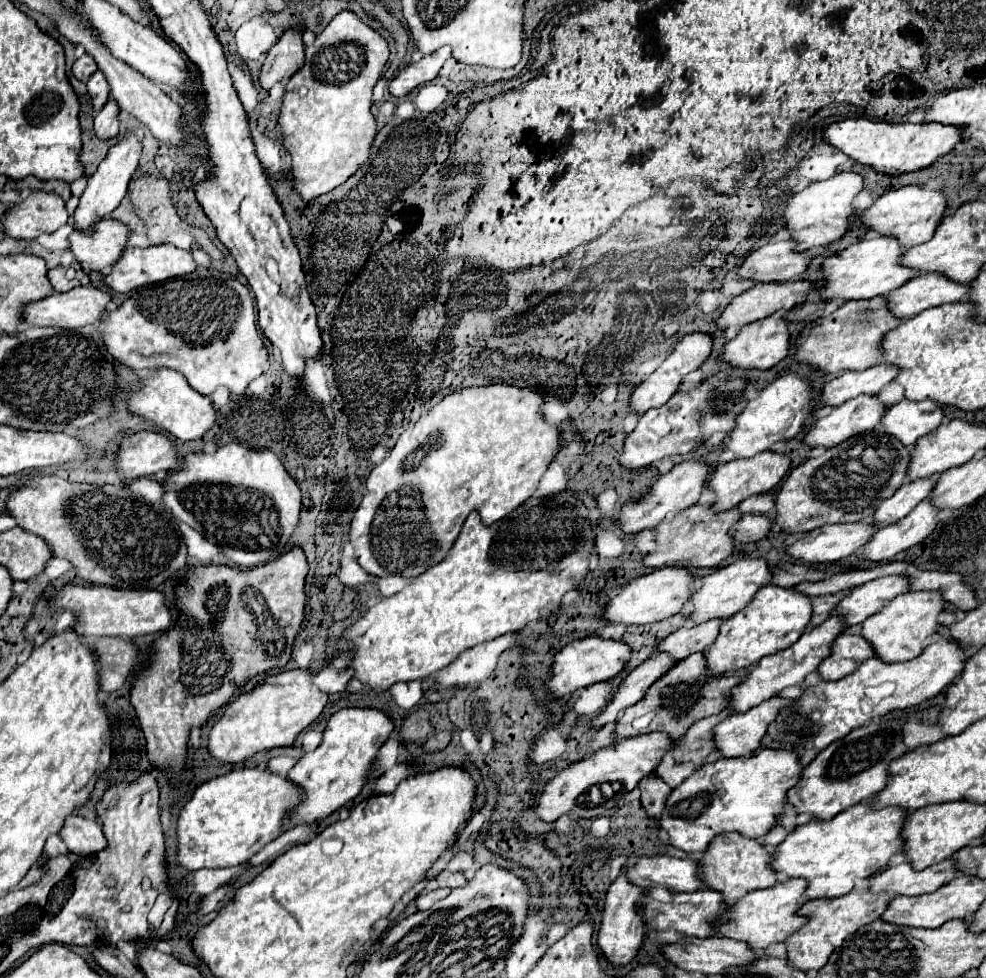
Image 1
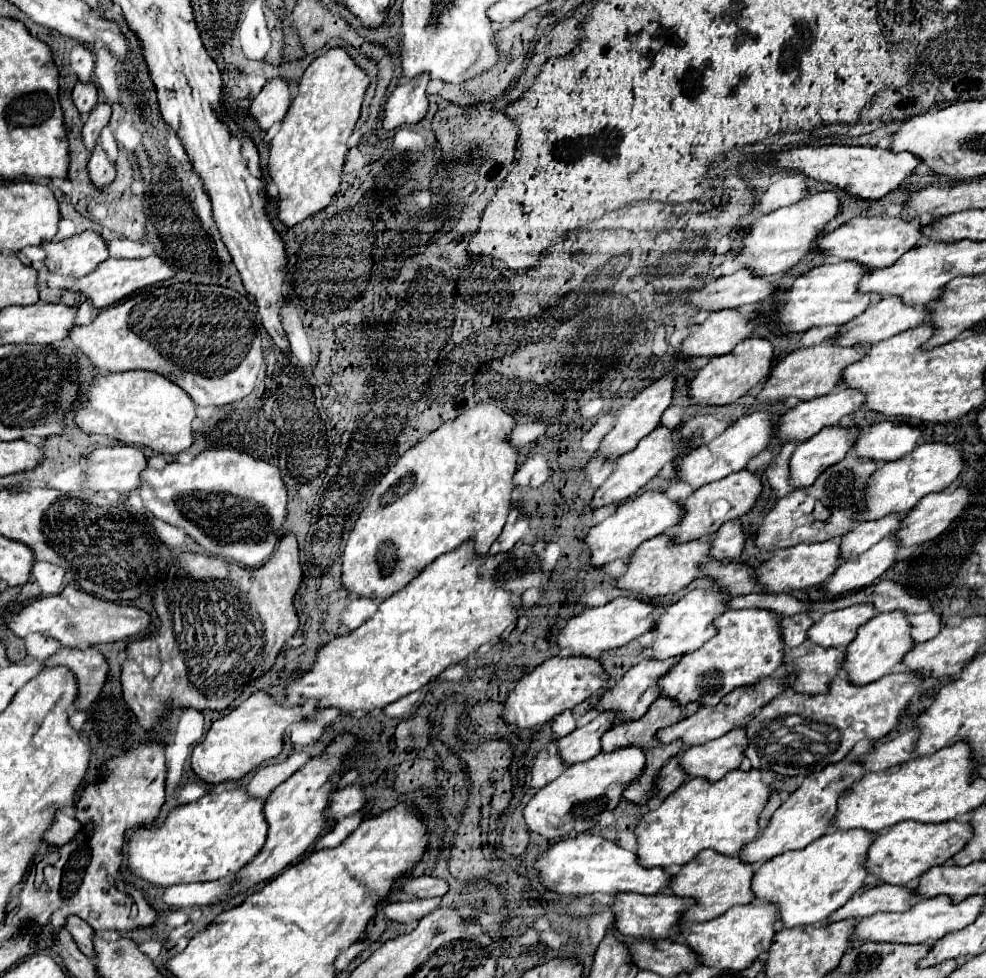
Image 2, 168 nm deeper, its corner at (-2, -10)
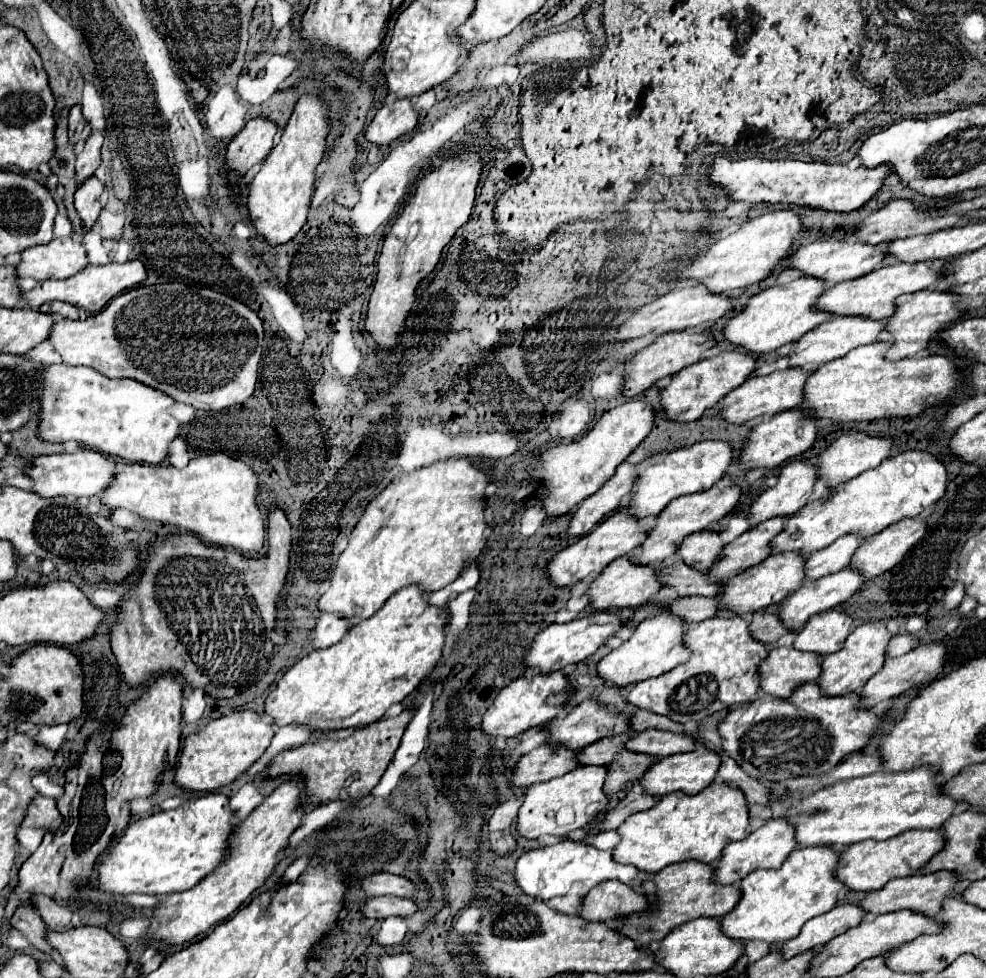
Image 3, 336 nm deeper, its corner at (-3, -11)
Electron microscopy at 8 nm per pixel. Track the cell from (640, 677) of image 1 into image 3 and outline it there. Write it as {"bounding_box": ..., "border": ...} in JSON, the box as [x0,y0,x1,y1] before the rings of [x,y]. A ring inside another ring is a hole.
{"bounding_box":[511,746,577,788],"border":[[[539,746],[525,754],[511,774],[511,784],[519,788],[527,788],[535,782],[547,782],[557,776],[563,776],[577,768],[575,752],[559,746],[557,750],[551,750],[551,746]]]}

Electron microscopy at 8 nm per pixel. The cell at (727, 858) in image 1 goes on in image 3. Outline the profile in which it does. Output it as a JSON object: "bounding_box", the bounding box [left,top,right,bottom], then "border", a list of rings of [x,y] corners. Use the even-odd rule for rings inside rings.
{"bounding_box":[607,860,741,948],"border":[[[695,860],[671,864],[641,884],[641,892],[649,900],[651,908],[643,912],[633,912],[625,918],[613,918],[607,922],[607,926],[631,938],[637,944],[637,948],[647,948],[651,942],[663,940],[675,926],[683,922],[695,918],[721,918],[733,910],[741,894],[735,886],[721,886],[715,884],[711,878],[713,866],[709,864],[701,864]]]}

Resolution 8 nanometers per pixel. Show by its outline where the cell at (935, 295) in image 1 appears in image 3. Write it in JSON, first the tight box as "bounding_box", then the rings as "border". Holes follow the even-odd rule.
{"bounding_box":[787,316,885,368],"border":[[[835,316],[821,326],[809,330],[801,340],[797,340],[797,346],[793,352],[787,354],[789,366],[791,368],[817,368],[829,360],[845,356],[849,350],[865,344],[877,342],[885,332],[885,322],[879,320],[869,320],[869,318],[859,318],[859,316]]]}

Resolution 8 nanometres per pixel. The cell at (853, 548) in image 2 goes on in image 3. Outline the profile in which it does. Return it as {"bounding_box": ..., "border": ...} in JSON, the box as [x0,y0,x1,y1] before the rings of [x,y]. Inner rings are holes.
{"bounding_box":[805,534,861,580],"border":[[[847,534],[827,546],[825,550],[813,552],[805,558],[805,580],[817,580],[827,574],[835,574],[837,570],[843,570],[849,566],[853,552],[859,548],[861,538]]]}

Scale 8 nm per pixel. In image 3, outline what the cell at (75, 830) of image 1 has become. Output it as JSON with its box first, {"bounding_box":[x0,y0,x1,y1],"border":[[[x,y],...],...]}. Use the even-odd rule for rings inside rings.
{"bounding_box":[23,796,63,828],"border":[[[35,796],[33,802],[27,806],[25,818],[23,818],[23,826],[35,826],[35,828],[57,828],[63,822],[61,814],[57,812],[55,800],[53,798],[45,798],[45,796]]]}

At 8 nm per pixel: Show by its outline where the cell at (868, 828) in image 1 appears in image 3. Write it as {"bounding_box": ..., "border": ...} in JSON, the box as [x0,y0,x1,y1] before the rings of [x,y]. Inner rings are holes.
{"bounding_box":[721,846,843,944],"border":[[[809,846],[795,848],[777,870],[753,870],[739,884],[741,900],[721,918],[723,934],[733,940],[763,940],[767,944],[783,944],[793,938],[809,918],[825,914],[825,910],[831,910],[837,904],[837,894],[843,888],[833,876],[837,860],[839,854],[831,848]]]}

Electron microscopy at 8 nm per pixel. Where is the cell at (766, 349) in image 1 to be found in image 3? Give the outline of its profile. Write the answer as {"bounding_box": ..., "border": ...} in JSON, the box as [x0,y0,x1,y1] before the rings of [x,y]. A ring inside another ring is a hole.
{"bounding_box":[661,350,755,422],"border":[[[729,350],[719,352],[711,358],[697,362],[695,366],[687,366],[677,372],[667,388],[661,390],[661,412],[673,422],[691,422],[703,416],[703,410],[713,408],[725,394],[741,386],[751,372],[755,370],[755,360],[743,350]]]}

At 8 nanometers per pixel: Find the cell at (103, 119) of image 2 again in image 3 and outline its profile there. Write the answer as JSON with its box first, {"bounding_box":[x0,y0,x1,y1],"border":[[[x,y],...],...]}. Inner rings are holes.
{"bounding_box":[75,130,103,186],"border":[[[97,130],[93,132],[81,154],[77,154],[77,164],[75,164],[75,174],[77,174],[77,186],[81,186],[87,178],[91,178],[95,174],[95,170],[101,164],[101,144],[103,144],[103,132]]]}

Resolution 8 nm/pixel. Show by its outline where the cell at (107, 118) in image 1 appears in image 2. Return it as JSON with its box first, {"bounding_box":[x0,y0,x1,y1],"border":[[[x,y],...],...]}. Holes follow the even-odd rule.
{"bounding_box":[88,145,116,187],"border":[[[96,145],[94,151],[92,151],[92,157],[88,161],[88,173],[90,173],[90,179],[96,187],[108,185],[116,175],[114,163],[108,159],[106,151],[100,145]]]}

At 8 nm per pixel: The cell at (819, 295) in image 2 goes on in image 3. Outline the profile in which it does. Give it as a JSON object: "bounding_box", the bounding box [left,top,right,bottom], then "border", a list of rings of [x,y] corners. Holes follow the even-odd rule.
{"bounding_box":[723,278,831,354],"border":[[[799,278],[783,286],[765,288],[759,294],[751,296],[747,306],[739,314],[727,320],[727,324],[723,326],[723,336],[731,344],[741,346],[747,352],[755,352],[755,354],[773,352],[789,342],[795,342],[805,332],[813,330],[815,326],[831,318],[831,314],[811,310],[813,302],[819,298],[819,294],[823,294],[823,290],[825,290],[825,282],[819,282],[817,278]]]}

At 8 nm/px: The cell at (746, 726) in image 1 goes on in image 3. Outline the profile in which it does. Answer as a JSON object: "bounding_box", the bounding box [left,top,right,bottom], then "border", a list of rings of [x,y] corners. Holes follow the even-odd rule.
{"bounding_box":[637,748,721,796],"border":[[[695,748],[693,752],[685,752],[685,754],[675,754],[675,756],[667,756],[667,758],[661,758],[657,760],[643,776],[641,780],[637,780],[643,788],[645,794],[649,796],[665,796],[665,794],[671,794],[671,792],[683,792],[683,794],[697,794],[701,792],[703,788],[707,788],[713,780],[715,780],[715,774],[717,774],[717,768],[719,768],[721,760],[719,756],[713,752],[713,750],[707,750],[707,748]]]}

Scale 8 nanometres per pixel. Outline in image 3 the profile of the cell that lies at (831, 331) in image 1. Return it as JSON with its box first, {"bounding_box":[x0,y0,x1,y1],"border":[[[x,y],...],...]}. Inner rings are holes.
{"bounding_box":[709,368,809,424],"border":[[[787,368],[787,370],[773,372],[765,378],[747,378],[745,384],[741,384],[739,388],[729,392],[721,402],[717,402],[717,406],[713,410],[709,410],[709,414],[717,414],[719,418],[723,418],[725,422],[731,422],[731,424],[743,424],[757,416],[793,410],[801,404],[807,374],[809,372],[803,372],[801,368]]]}

